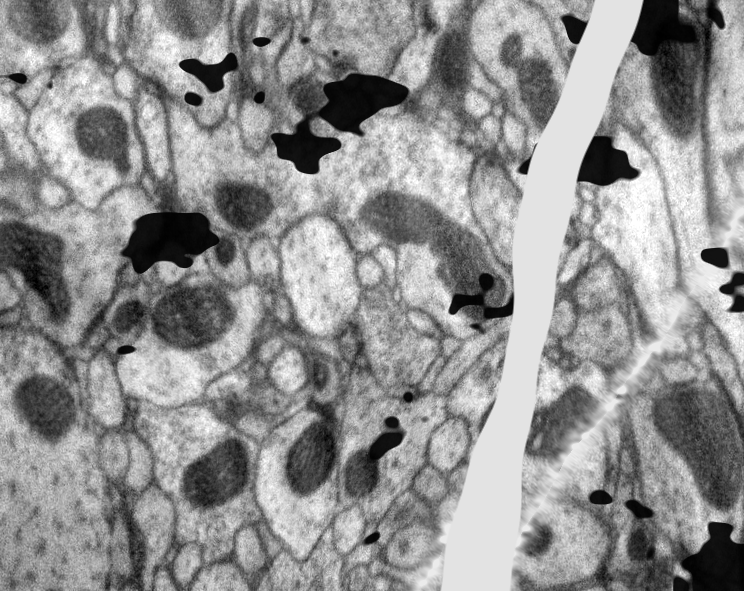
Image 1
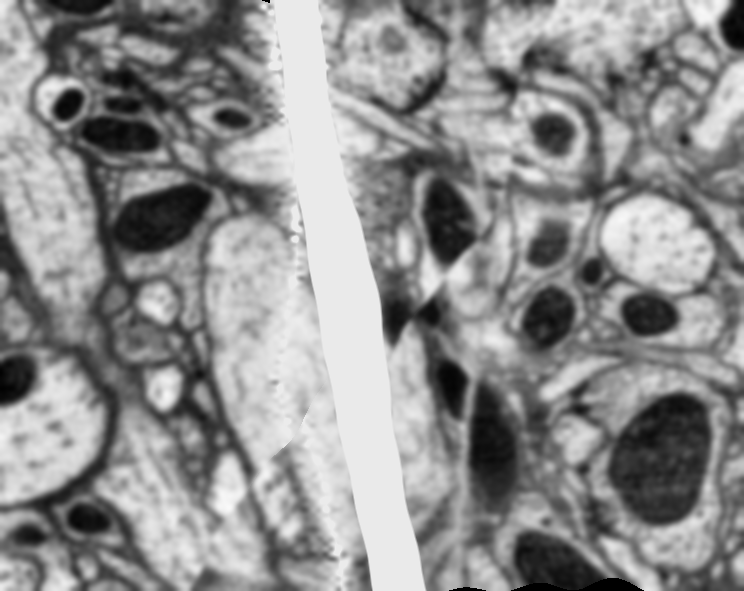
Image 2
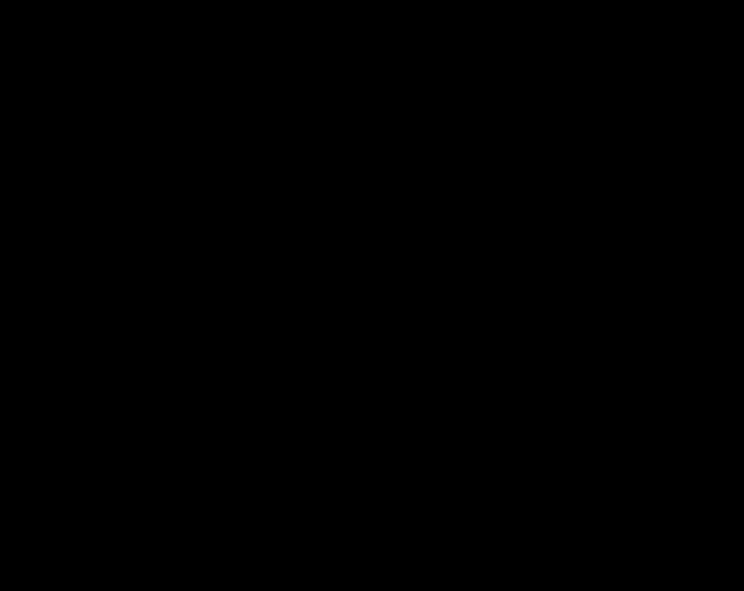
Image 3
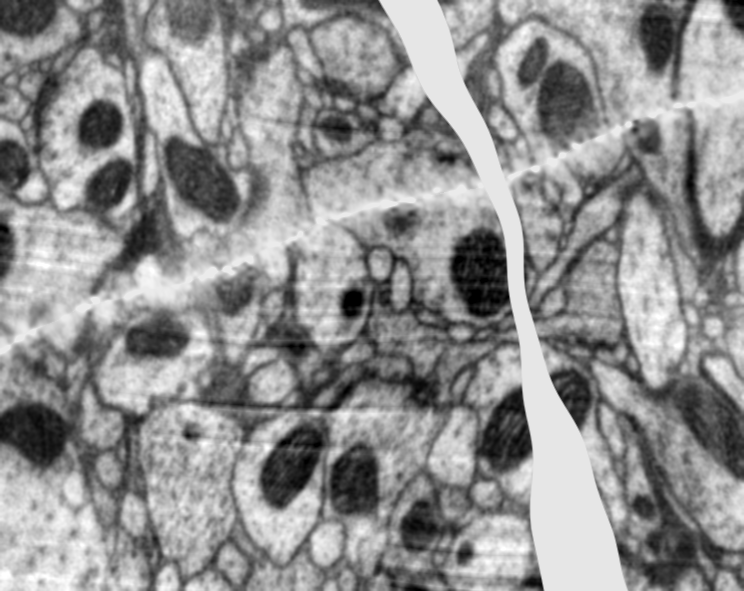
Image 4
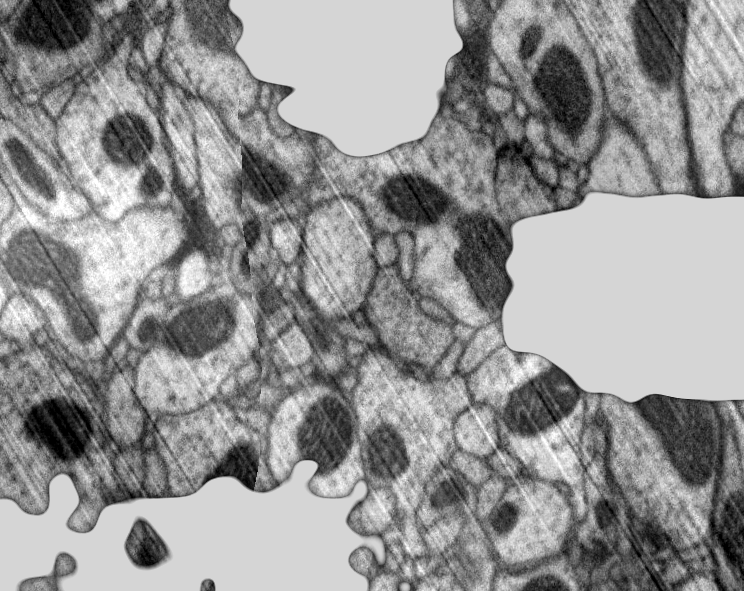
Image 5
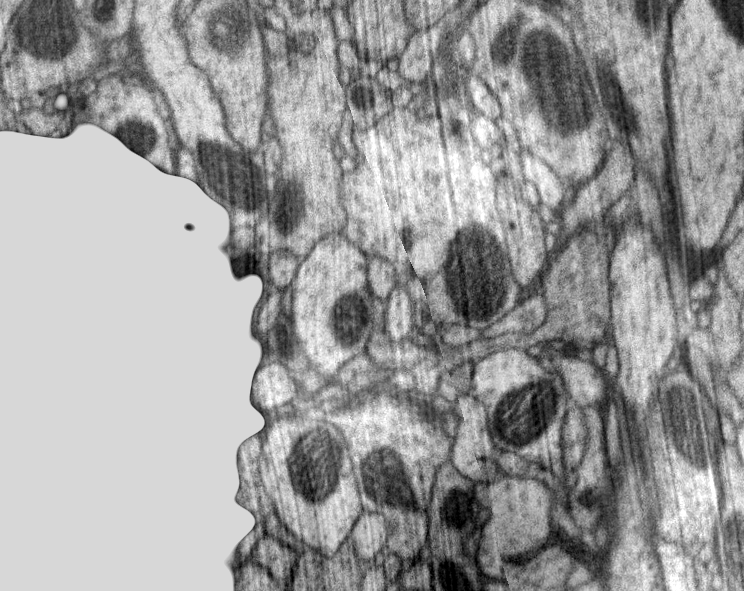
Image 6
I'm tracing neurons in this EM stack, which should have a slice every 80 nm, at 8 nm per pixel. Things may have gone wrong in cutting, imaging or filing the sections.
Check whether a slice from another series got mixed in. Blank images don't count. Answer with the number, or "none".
2

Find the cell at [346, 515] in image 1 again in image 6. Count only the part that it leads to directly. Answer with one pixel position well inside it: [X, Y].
[369, 534]

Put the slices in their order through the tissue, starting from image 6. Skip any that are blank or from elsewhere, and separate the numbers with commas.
6, 4, 5, 1

